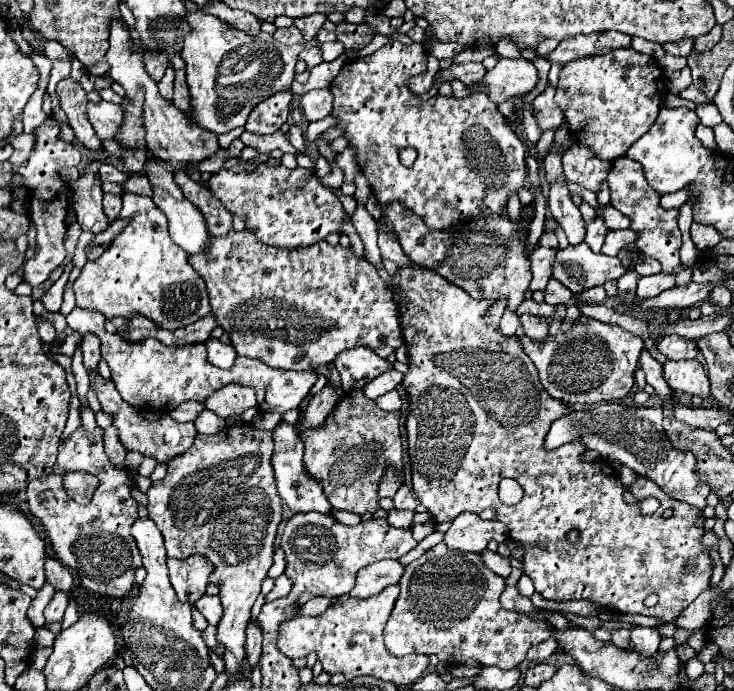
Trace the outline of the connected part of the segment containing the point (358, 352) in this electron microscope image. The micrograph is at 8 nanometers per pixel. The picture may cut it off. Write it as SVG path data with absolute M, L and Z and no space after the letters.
M362 346L342 352L334 360L334 366L338 368L338 372L342 376L342 388L346 392L364 388L364 384L368 384L378 374L392 368L392 364L388 360L380 358L370 348L362 348Z

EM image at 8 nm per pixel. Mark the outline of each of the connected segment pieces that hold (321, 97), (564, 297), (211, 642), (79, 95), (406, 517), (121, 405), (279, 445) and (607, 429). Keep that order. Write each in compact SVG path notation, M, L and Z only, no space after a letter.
M330 88L312 90L302 98L302 110L306 120L314 122L332 114L332 92Z
M550 278L548 286L544 290L544 302L546 304L566 304L572 298L572 292L568 288L562 288L562 284L558 284L558 280Z
M208 625L207 628L202 633L202 638L206 642L207 646L216 654L220 655L224 652L224 648L220 646L216 640L217 628L212 625Z
M64 78L60 80L56 92L60 94L60 106L68 116L68 124L72 126L76 140L88 150L100 150L102 140L96 136L94 128L90 128L90 122L86 120L88 98L80 82L74 82L72 78Z
M390 510L388 512L388 522L392 524L392 526L398 526L398 528L408 528L408 526L412 526L412 516L414 516L414 512L412 510Z
M90 376L90 382L98 394L98 400L102 404L102 410L112 414L114 416L114 426L118 428L120 432L120 440L122 444L128 448L128 450L134 450L134 452L140 452L142 456L152 456L158 464L168 464L170 460L174 460L176 456L184 454L190 444L194 442L194 436L198 434L196 432L196 426L192 422L186 422L186 424L176 424L176 421L172 420L170 416L164 415L164 418L156 420L156 422L148 422L142 412L138 408L130 408L120 396L118 396L118 390L114 388L114 382L112 380L104 380L102 376Z
M280 422L274 428L274 452L272 452L272 468L274 468L274 476L276 476L276 486L278 486L278 494L280 498L290 506L292 512L322 512L322 514L330 514L330 502L326 500L322 486L316 484L316 480L310 480L310 476L304 474L302 468L302 454L304 454L304 444L298 438L296 430L292 424Z
M616 402L596 404L588 412L570 412L562 420L556 420L546 436L546 448L554 450L570 440L584 440L590 450L600 452L608 462L618 460L620 464L632 468L638 476L650 478L660 490L670 498L686 502L696 508L706 506L706 496L710 486L704 484L696 474L696 456L672 446L670 438L662 428L662 408L628 408Z

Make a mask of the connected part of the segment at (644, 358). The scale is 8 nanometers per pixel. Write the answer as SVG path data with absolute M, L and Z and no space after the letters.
M642 350L642 356L640 356L640 368L646 372L646 382L650 386L654 386L656 394L660 398L664 398L664 404L672 402L672 390L668 388L664 376L662 376L662 364L656 362L648 350Z

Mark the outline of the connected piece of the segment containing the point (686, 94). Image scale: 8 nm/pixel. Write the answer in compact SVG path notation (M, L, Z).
M690 84L688 88L684 88L678 96L686 98L686 100L692 100L694 104L710 104L710 102L712 102L712 100L708 100L708 98L704 96L704 92L702 92L700 88L696 88L694 84Z

